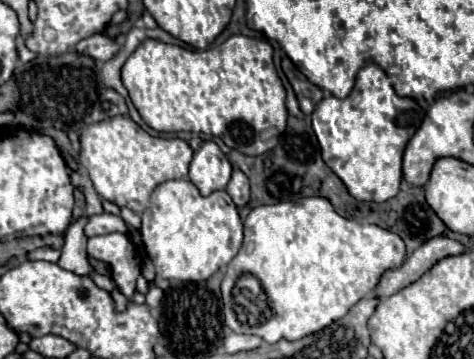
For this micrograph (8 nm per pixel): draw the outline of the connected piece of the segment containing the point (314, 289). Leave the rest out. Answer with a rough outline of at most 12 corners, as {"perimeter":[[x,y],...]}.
{"perimeter":[[326,197],[254,207],[222,281],[274,315],[248,333],[300,339],[398,269],[396,233]]}

